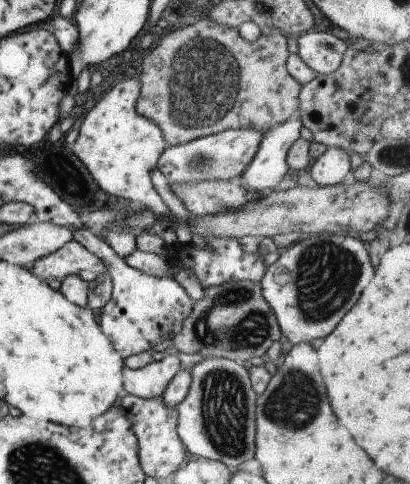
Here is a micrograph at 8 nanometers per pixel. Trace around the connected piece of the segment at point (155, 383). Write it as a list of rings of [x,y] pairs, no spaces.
[[[164,348],[162,355],[157,357],[148,366],[141,369],[129,369],[127,366],[122,371],[122,386],[126,393],[141,399],[161,397],[173,378],[180,372],[179,354],[170,348]]]

